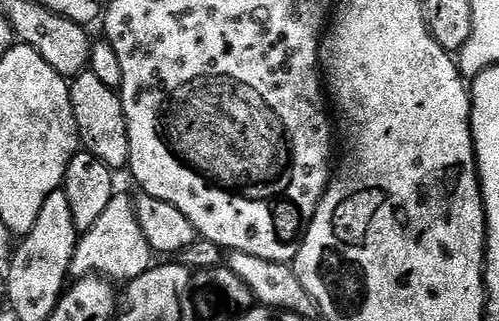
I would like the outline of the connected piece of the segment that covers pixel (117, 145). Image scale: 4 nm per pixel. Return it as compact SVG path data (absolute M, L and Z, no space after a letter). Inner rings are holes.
M90 68L70 79L69 85L73 116L77 120L79 137L86 153L97 156L97 160L105 160L110 170L126 171L129 166L129 128L125 120L123 99L116 90L109 88L109 84L104 84L98 76L93 76Z

